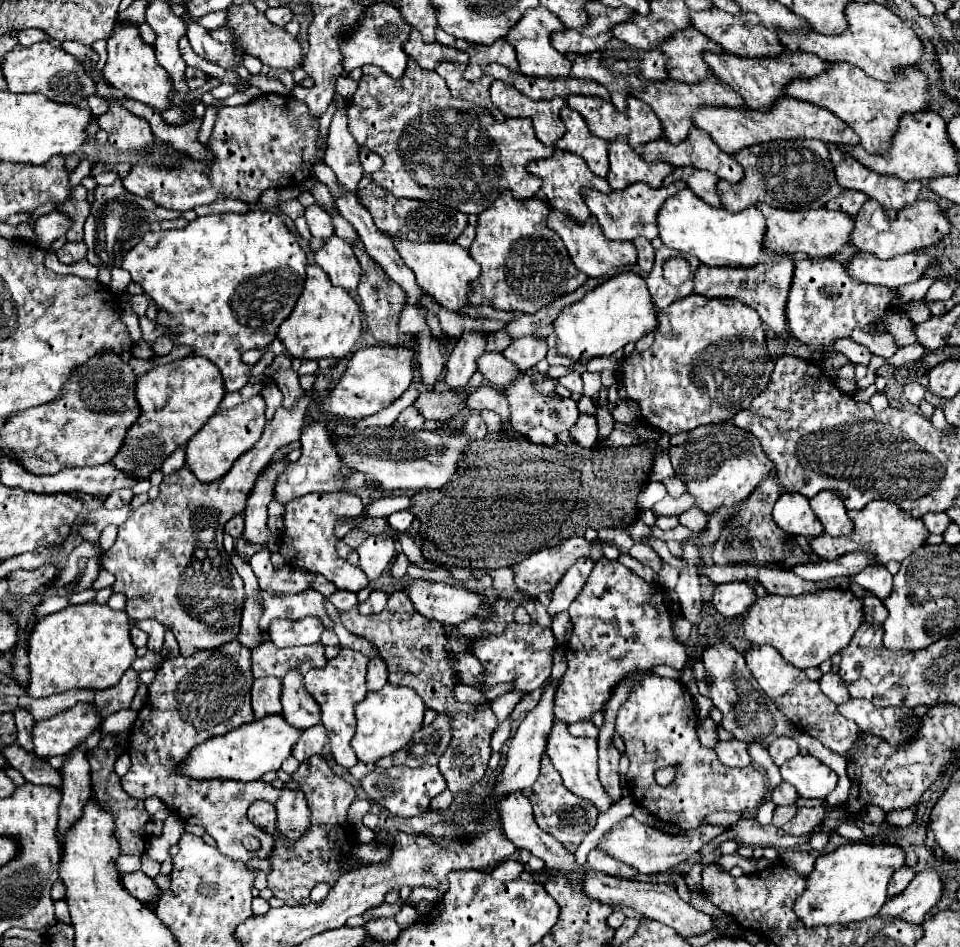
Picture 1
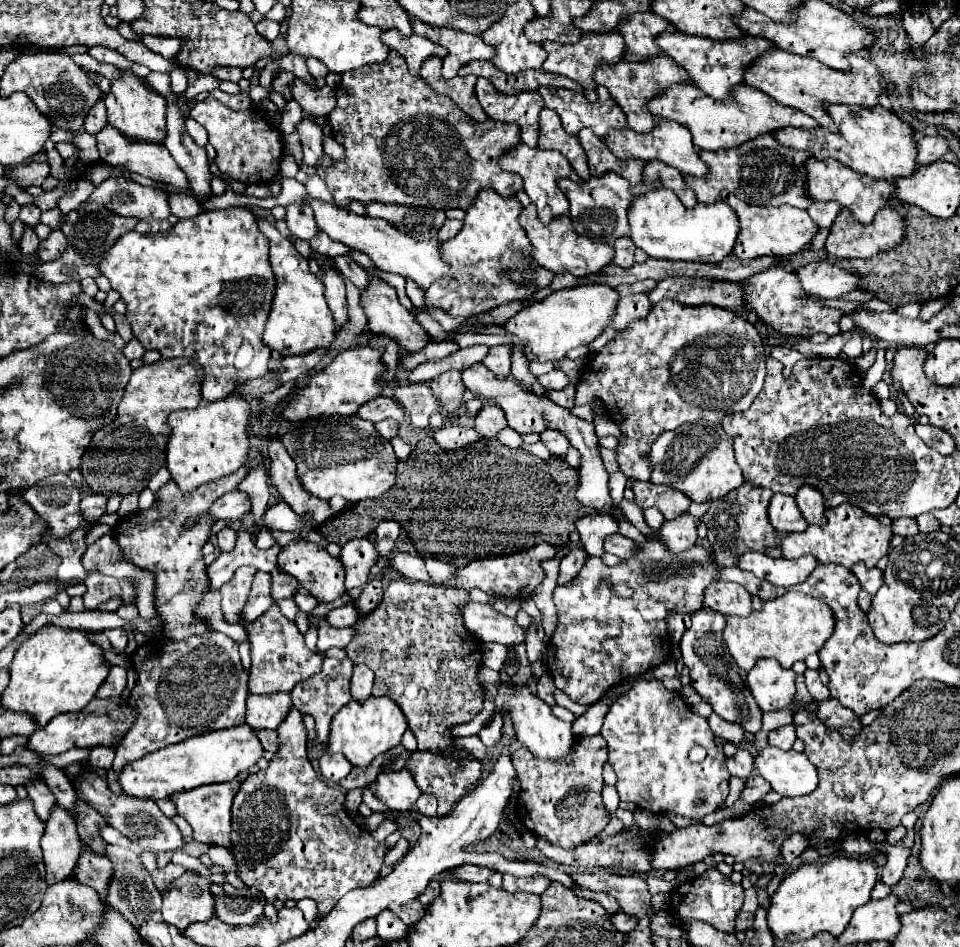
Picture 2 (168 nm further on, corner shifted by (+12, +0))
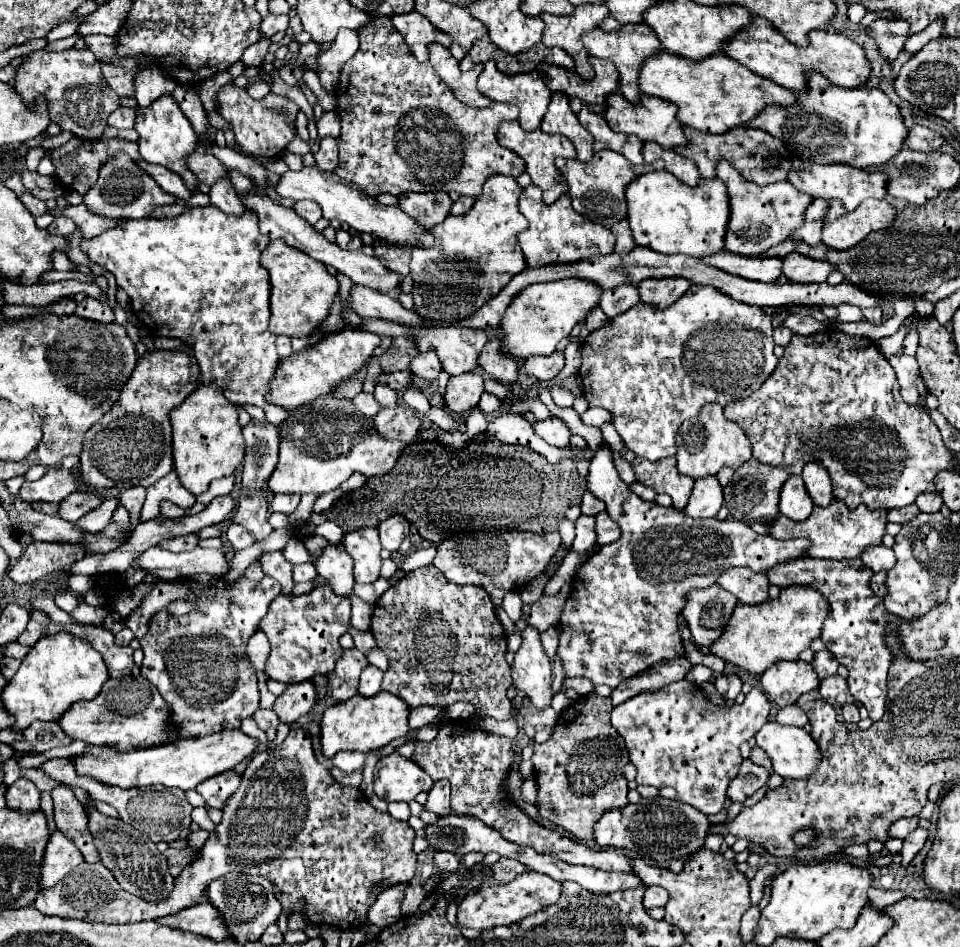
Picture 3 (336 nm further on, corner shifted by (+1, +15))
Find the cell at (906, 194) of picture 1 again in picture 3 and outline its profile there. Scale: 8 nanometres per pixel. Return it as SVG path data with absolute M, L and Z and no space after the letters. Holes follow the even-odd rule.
M794 158L788 182L798 192L808 194L810 198L822 198L822 200L836 198L850 212L866 198L886 198L886 174L884 172L866 172L866 170L846 166L846 164L826 164L826 166L822 166L822 164L804 162L804 160Z

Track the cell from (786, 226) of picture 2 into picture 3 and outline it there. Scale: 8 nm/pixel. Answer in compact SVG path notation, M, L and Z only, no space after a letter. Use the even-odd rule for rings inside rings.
M726 160L718 162L716 178L720 178L730 192L730 224L726 226L724 248L734 254L758 256L768 248L784 242L792 230L802 226L804 210L812 202L810 196L798 192L790 182L774 182L768 186L748 182Z

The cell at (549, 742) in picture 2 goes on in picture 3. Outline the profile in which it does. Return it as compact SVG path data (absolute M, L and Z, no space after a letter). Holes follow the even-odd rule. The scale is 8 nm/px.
M528 626L520 635L522 643L514 654L512 678L518 690L526 692L530 702L542 710L550 706L552 700L552 662L542 648L540 632L536 628Z

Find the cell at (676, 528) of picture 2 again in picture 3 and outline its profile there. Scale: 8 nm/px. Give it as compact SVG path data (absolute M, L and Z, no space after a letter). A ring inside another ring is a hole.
M704 476L702 480L694 482L690 502L686 506L686 514L692 518L710 518L716 516L724 502L722 486L716 476Z

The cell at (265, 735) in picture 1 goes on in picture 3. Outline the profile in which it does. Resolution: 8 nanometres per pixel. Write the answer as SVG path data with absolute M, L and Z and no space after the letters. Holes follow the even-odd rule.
M226 730L202 738L182 738L174 744L164 744L158 748L134 750L134 752L118 752L114 748L86 748L84 754L72 756L70 762L76 768L78 776L94 778L108 786L118 788L138 788L138 786L152 786L164 784L170 788L192 790L200 782L232 770L238 762L250 756L256 750L256 738L246 736L242 730Z

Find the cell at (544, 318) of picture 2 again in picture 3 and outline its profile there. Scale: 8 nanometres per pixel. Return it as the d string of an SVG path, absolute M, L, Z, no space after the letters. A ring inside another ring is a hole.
M568 278L558 282L530 284L508 304L502 320L502 352L514 358L548 356L556 350L556 344L572 332L572 326L586 318L588 310L598 306L602 290L594 282Z

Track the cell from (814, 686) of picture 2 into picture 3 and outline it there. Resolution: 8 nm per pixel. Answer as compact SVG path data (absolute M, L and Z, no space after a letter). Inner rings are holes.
M820 650L820 652L814 654L812 666L814 666L818 678L826 678L826 676L830 676L830 674L836 674L836 668L838 668L840 664L838 664L838 660L832 656L832 652Z

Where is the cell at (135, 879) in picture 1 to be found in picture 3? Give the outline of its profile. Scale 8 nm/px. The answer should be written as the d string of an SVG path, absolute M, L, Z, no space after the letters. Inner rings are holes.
M58 786L52 790L54 800L54 820L60 832L74 842L74 846L82 852L86 862L98 862L98 852L88 830L88 816L84 806L76 800L74 792L68 786Z

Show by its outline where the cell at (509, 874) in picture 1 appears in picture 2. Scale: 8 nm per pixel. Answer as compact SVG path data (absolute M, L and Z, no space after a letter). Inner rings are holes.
M461 865L453 869L453 877L459 881L471 881L471 883L483 883L487 881L495 871L489 867L479 867L479 865Z

